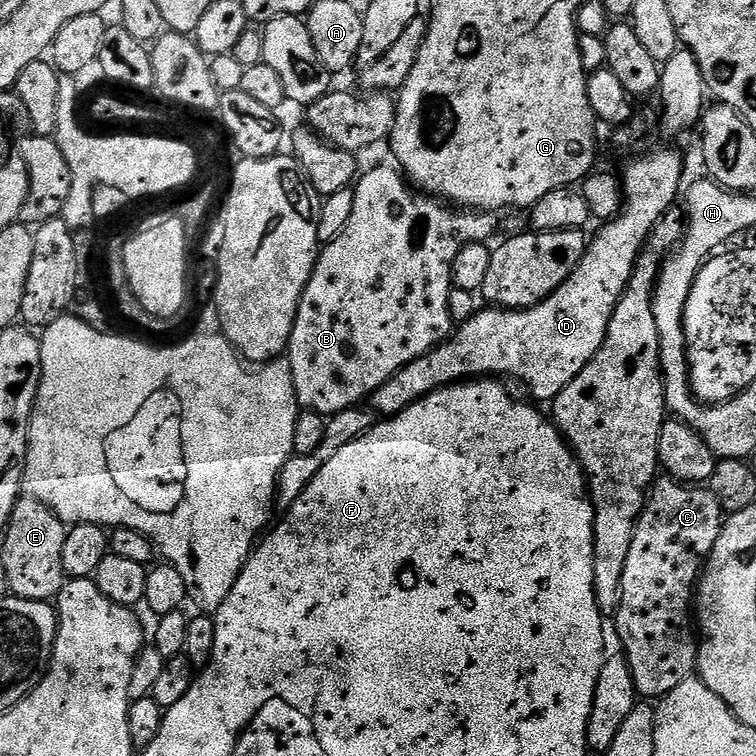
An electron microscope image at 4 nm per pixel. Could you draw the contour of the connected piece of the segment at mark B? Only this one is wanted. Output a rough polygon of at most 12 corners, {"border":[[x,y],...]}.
{"border":[[355,181],[286,359],[357,407],[452,335],[454,258],[497,217]]}

